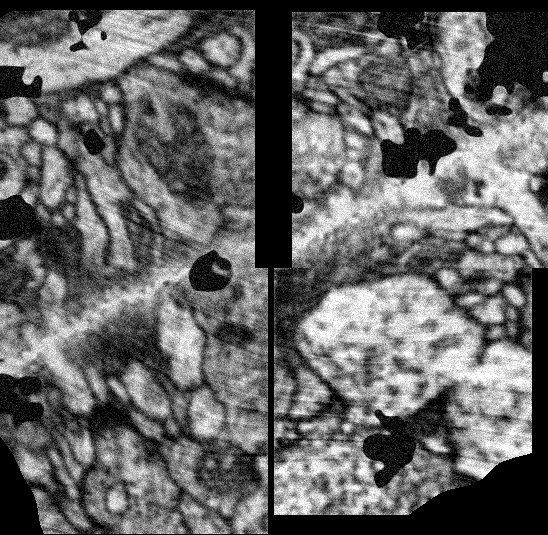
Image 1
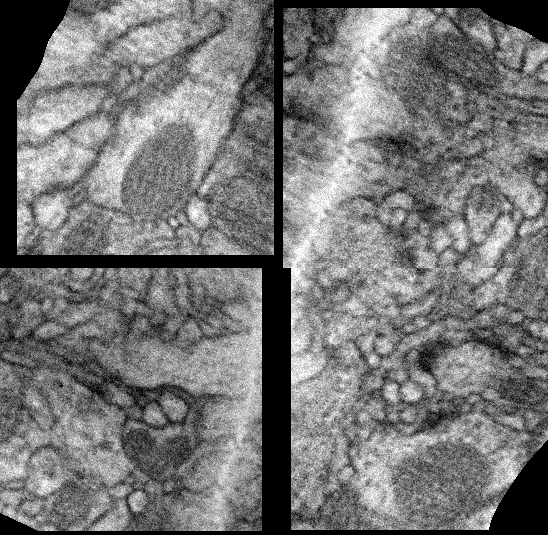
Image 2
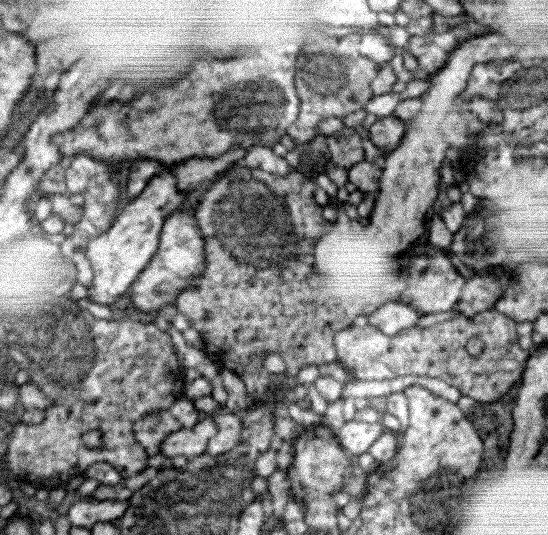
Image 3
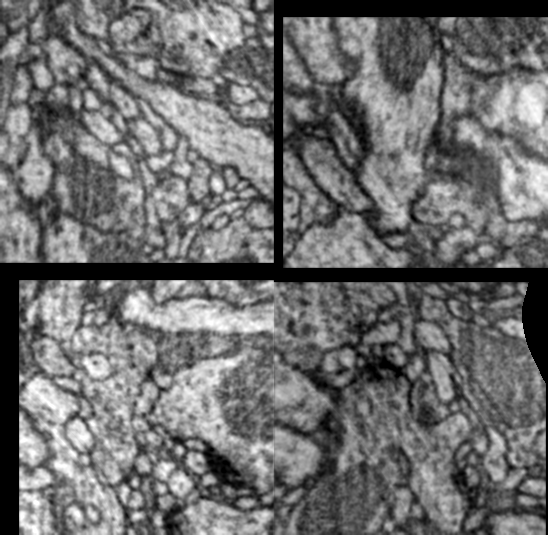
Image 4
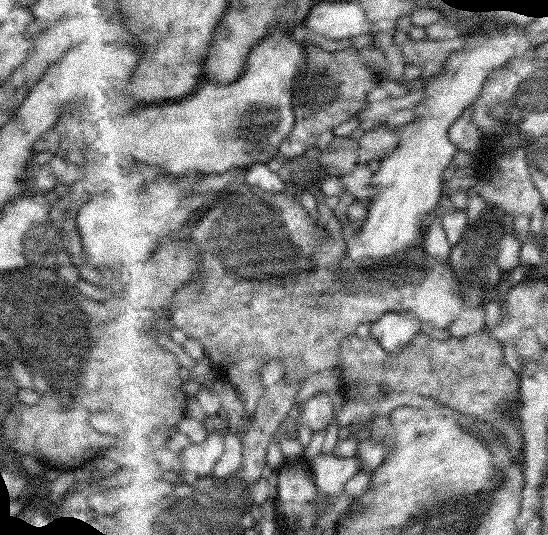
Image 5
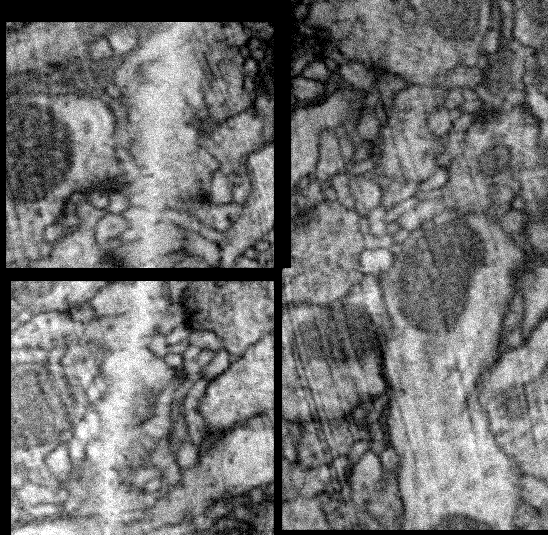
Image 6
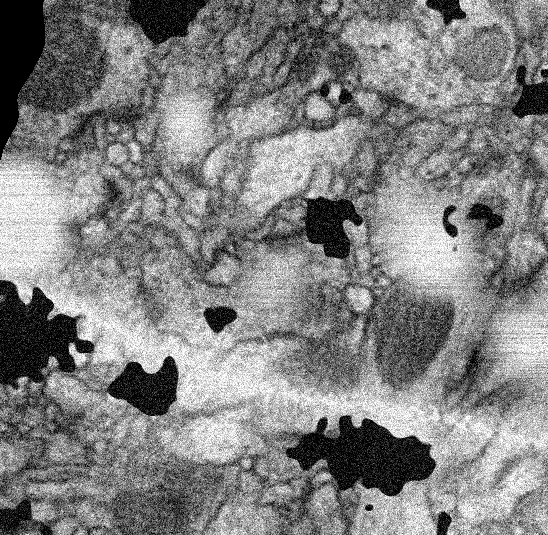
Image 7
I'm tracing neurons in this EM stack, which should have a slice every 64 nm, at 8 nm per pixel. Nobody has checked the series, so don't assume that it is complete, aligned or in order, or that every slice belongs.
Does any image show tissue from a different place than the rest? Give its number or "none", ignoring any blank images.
1

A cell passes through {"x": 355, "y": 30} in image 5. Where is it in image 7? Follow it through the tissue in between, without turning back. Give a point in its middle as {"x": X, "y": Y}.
{"x": 525, "y": 252}

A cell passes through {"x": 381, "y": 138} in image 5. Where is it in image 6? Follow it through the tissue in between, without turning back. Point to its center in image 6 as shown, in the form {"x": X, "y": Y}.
{"x": 439, "y": 121}

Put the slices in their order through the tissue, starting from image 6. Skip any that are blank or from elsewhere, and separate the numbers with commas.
6, 7, 2, 4, 3, 5

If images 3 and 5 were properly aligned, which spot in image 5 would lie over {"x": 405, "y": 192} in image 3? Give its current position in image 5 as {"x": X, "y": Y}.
{"x": 401, "y": 197}

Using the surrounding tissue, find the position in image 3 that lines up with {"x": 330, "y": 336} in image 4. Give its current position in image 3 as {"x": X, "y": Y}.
{"x": 210, "y": 327}

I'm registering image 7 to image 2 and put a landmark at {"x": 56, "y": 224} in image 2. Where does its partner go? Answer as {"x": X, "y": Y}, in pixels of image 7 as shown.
{"x": 516, "y": 232}

